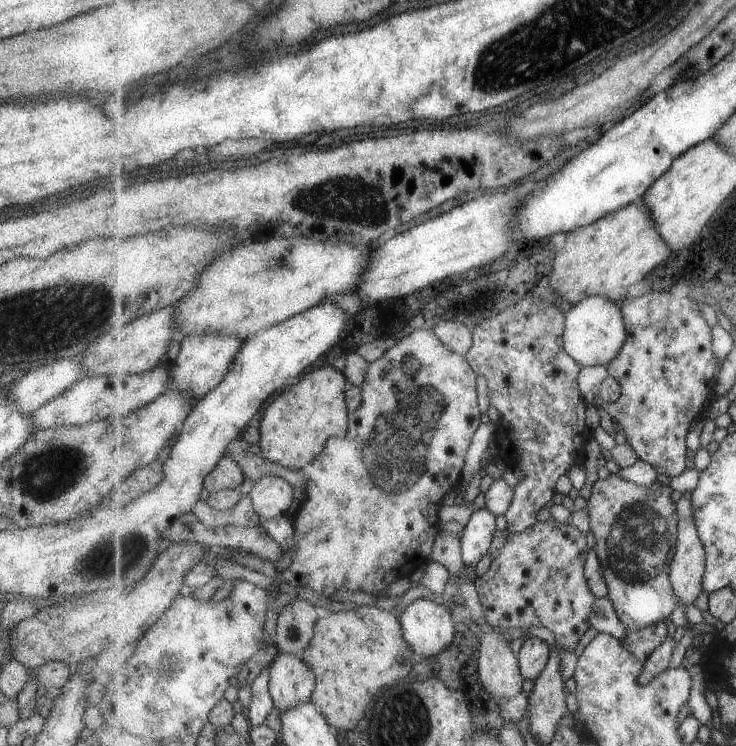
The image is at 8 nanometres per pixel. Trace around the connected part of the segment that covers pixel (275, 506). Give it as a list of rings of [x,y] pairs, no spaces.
[[[275,475],[258,480],[249,495],[256,512],[265,521],[280,517],[294,502],[293,485]]]

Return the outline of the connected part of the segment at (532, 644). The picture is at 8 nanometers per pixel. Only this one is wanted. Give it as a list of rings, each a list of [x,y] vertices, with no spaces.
[[[529,637],[518,652],[522,675],[525,680],[536,681],[547,666],[552,648],[541,637]]]

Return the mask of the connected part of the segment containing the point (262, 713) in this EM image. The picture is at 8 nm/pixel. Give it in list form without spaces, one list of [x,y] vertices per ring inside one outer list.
[[[269,663],[261,674],[251,684],[252,701],[245,711],[250,726],[259,726],[267,720],[269,712],[276,707],[272,692],[269,688],[272,679],[272,664]]]

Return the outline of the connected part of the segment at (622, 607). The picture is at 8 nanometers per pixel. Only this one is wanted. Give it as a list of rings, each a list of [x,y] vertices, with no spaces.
[[[604,472],[595,482],[588,500],[590,530],[593,531],[596,538],[593,548],[603,567],[609,589],[608,597],[613,602],[619,618],[629,629],[644,629],[660,623],[662,620],[667,620],[681,601],[670,579],[680,532],[678,504],[671,500],[673,490],[673,487],[663,485],[658,481],[652,485],[643,486],[625,480],[617,473]]]

